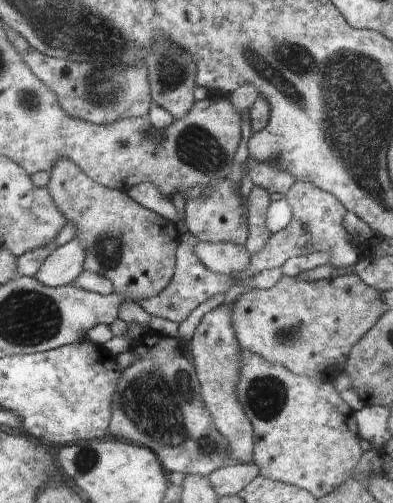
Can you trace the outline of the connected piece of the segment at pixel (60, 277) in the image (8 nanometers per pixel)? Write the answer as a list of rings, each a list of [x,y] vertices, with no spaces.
[[[72,238],[66,245],[58,247],[40,265],[34,279],[40,280],[48,287],[62,287],[73,284],[73,281],[82,273],[84,263],[84,247]]]

